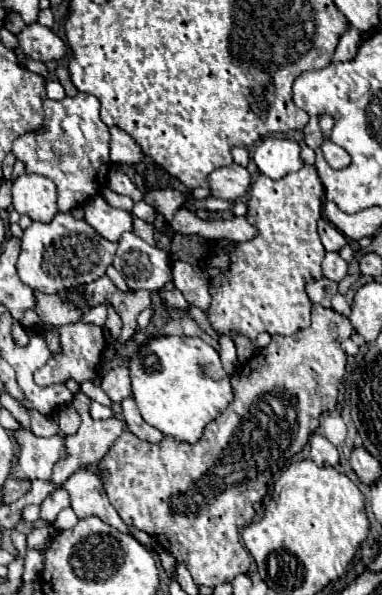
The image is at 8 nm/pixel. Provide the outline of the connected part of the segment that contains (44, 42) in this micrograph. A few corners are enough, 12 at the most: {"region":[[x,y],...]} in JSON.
{"region":[[40,23],[24,27],[22,37],[38,37],[40,59],[62,59],[64,41]]}

